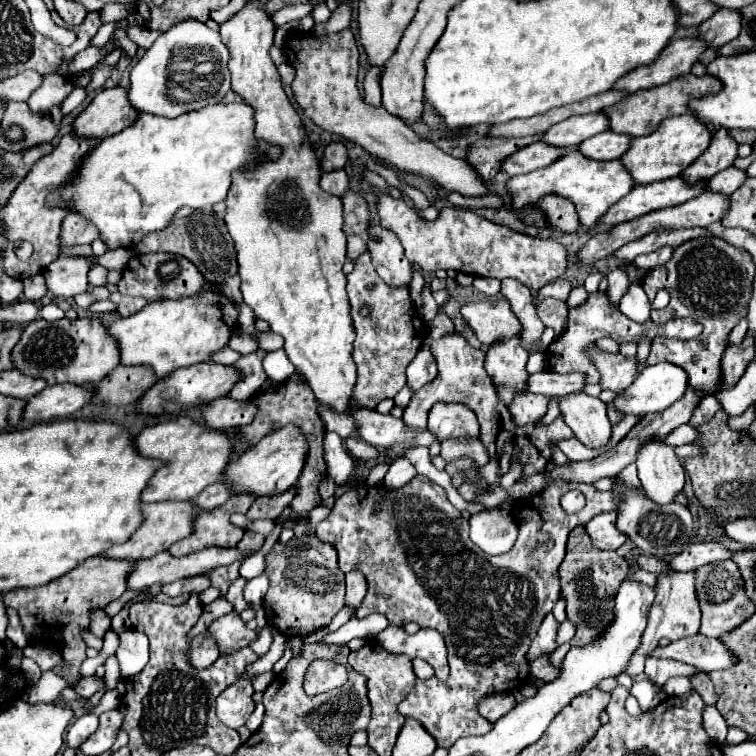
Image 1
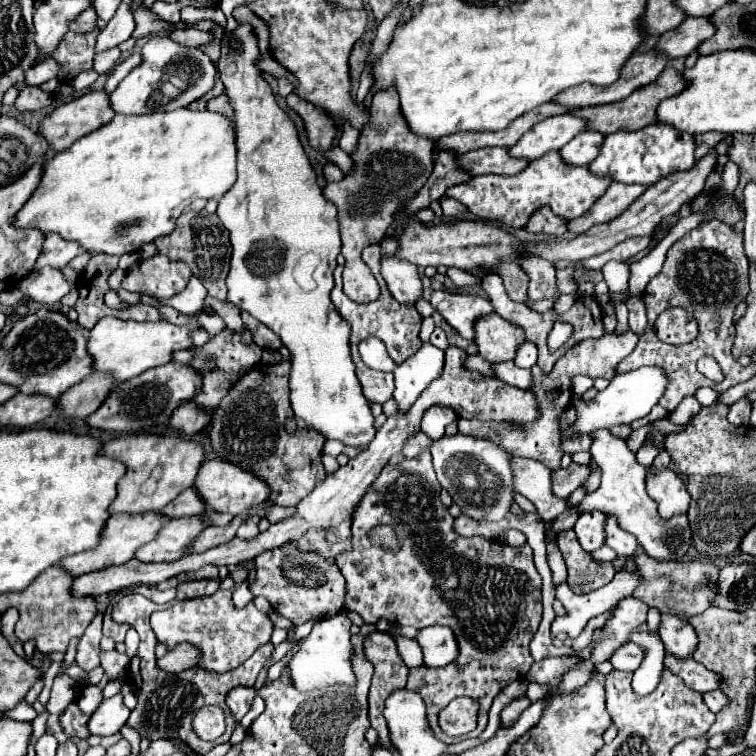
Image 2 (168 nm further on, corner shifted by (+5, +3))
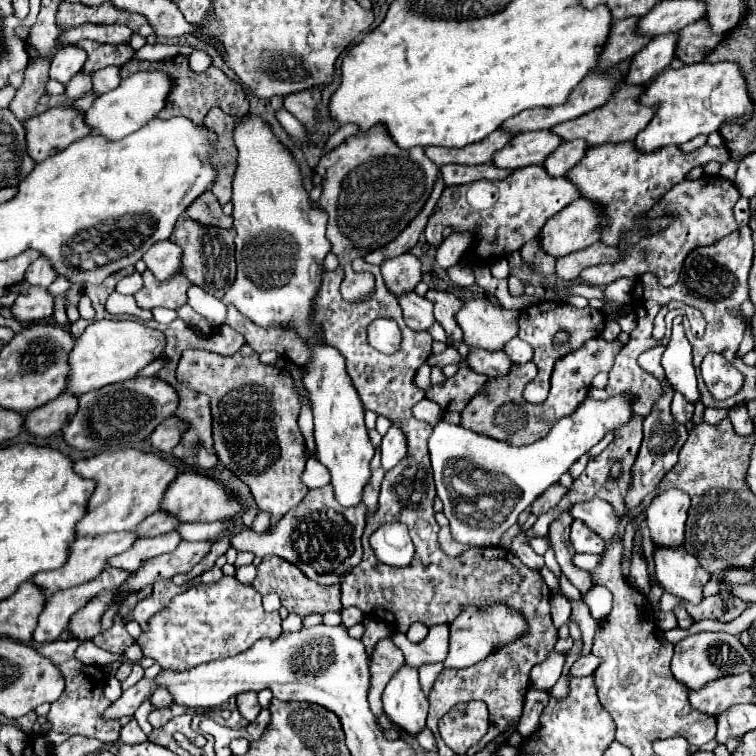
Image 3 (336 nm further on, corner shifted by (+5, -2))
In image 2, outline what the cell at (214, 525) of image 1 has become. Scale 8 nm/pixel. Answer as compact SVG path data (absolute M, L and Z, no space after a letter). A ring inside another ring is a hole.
M187 517L187 519L167 519L159 529L157 537L135 551L135 559L143 563L153 561L175 561L185 555L185 545L203 531L205 525L201 517Z

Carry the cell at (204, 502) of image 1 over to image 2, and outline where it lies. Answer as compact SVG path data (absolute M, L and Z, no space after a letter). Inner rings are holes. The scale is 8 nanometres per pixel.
M189 487L187 491L179 493L171 503L167 503L167 507L159 509L159 513L167 519L173 519L173 517L191 517L191 515L201 515L205 509L203 509L203 503L199 501L199 495L195 495L195 489Z

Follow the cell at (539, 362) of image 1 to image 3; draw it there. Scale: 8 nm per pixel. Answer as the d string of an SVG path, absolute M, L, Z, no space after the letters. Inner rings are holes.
M513 338L507 346L505 346L507 356L511 358L513 364L527 364L533 360L533 348L527 342L521 342L519 338Z

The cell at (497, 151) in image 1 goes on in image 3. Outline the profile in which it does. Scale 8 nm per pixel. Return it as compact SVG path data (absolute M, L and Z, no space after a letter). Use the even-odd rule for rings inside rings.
M437 180L437 182L435 182L435 188L433 188L433 192L431 192L431 196L429 196L429 200L427 200L427 204L423 206L423 212L419 212L419 216L415 216L415 220L411 220L411 224L407 224L407 228L405 228L391 244L387 244L387 246L383 246L383 248L377 248L375 252L367 254L365 260L371 262L371 264L381 264L381 262L387 260L387 258L393 258L393 256L399 256L399 254L409 252L409 250L417 244L421 232L425 230L427 218L431 216L431 212L433 212L433 208L435 208L435 204L437 204L437 200L439 200L443 188L445 188L443 180Z

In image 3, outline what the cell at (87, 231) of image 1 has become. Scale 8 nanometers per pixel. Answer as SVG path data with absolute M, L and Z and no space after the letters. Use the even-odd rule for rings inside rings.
M39 256L25 272L25 280L29 284L39 284L39 286L51 286L55 280L55 268L51 268L51 264L47 264L45 256Z

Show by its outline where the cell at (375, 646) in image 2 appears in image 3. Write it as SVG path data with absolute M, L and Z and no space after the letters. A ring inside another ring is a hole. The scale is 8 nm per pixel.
M391 638L377 642L377 646L373 650L373 658L371 658L371 688L369 688L369 696L367 696L371 712L377 718L383 714L383 704L381 704L383 688L387 686L391 676L399 670L399 666L403 666L403 664L405 664L403 654L391 642Z

